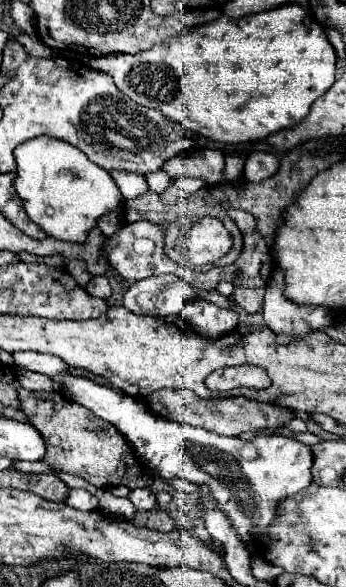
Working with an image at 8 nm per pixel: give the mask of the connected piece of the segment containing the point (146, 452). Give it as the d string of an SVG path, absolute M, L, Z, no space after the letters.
M69 372L63 374L55 374L51 376L53 380L53 390L61 392L67 400L81 404L85 408L89 408L95 416L115 424L115 428L127 438L127 442L133 446L137 458L141 460L141 464L145 468L151 470L153 476L163 478L163 480L171 480L171 478L187 478L189 482L197 482L197 484L207 484L213 498L217 500L219 510L223 510L231 522L231 528L235 530L235 536L245 544L245 548L249 550L249 554L253 558L263 558L263 550L261 550L261 542L269 540L269 526L273 524L275 516L277 516L277 508L279 502L295 496L297 492L301 492L303 488L307 488L307 484L311 482L311 464L313 464L313 454L309 452L309 446L285 436L257 436L255 440L241 440L241 438L227 438L227 436L219 436L213 432L207 432L203 428L195 428L189 424L181 424L175 420L165 420L159 414L153 414L147 410L145 402L127 394L117 392L111 386L103 386L97 384L89 378L83 376L75 376Z

